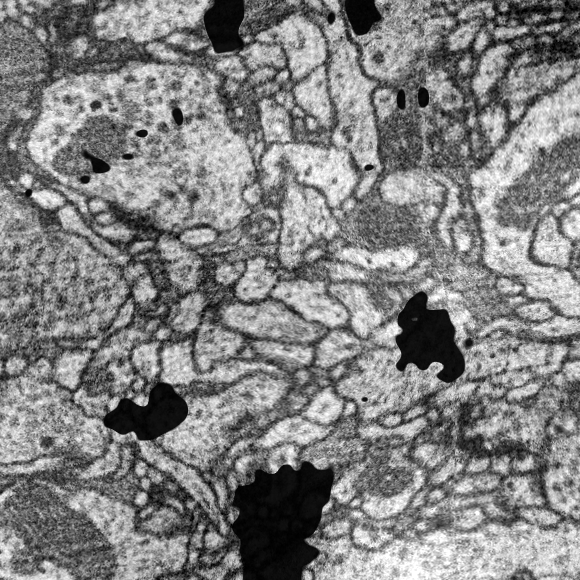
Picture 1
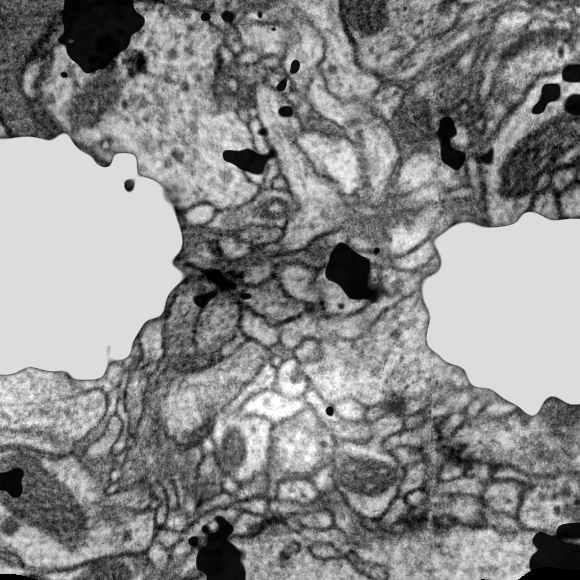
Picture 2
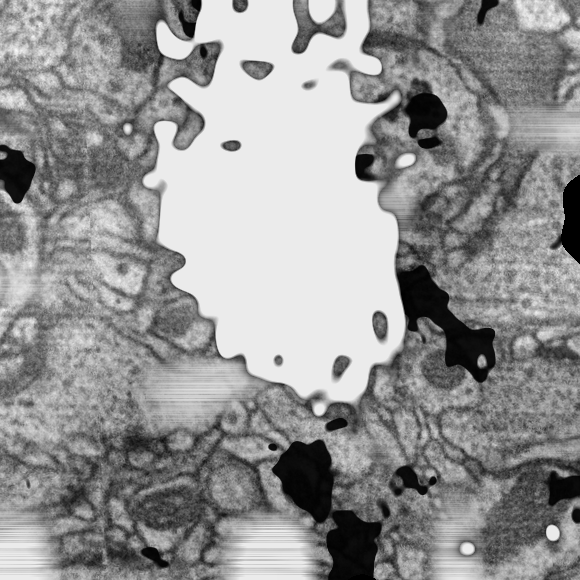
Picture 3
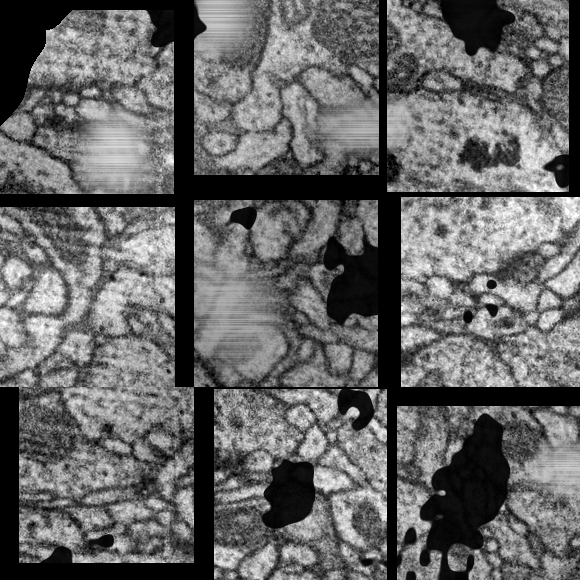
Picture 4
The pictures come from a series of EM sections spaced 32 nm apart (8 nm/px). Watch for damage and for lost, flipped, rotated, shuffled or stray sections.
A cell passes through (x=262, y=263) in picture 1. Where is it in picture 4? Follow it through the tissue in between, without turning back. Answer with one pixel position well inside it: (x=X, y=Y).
(x=340, y=356)

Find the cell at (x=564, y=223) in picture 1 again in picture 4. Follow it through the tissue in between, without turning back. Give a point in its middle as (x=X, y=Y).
(x=15, y=273)

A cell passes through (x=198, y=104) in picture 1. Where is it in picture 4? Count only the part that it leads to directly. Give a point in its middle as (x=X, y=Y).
(x=471, y=175)

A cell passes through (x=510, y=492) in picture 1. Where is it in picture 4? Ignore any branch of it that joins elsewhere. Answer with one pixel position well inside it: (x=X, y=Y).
(x=89, y=517)

